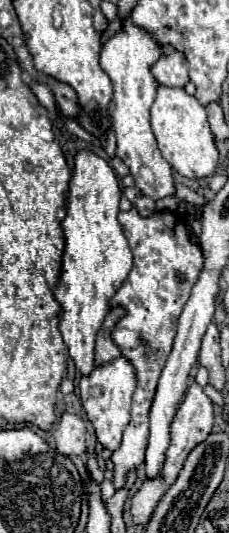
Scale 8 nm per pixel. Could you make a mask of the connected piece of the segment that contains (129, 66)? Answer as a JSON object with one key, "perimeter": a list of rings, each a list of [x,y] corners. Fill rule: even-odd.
{"perimeter":[[[126,19],[122,29],[104,43],[100,53],[100,65],[112,79],[112,87],[114,87],[112,127],[116,131],[116,141],[118,141],[116,155],[128,165],[140,191],[146,197],[152,197],[154,201],[174,193],[172,167],[162,157],[150,127],[150,107],[156,99],[156,89],[158,89],[158,81],[154,79],[150,67],[160,57],[164,57],[162,45],[154,41],[154,37],[146,33],[146,29],[138,29],[130,19]]]}

